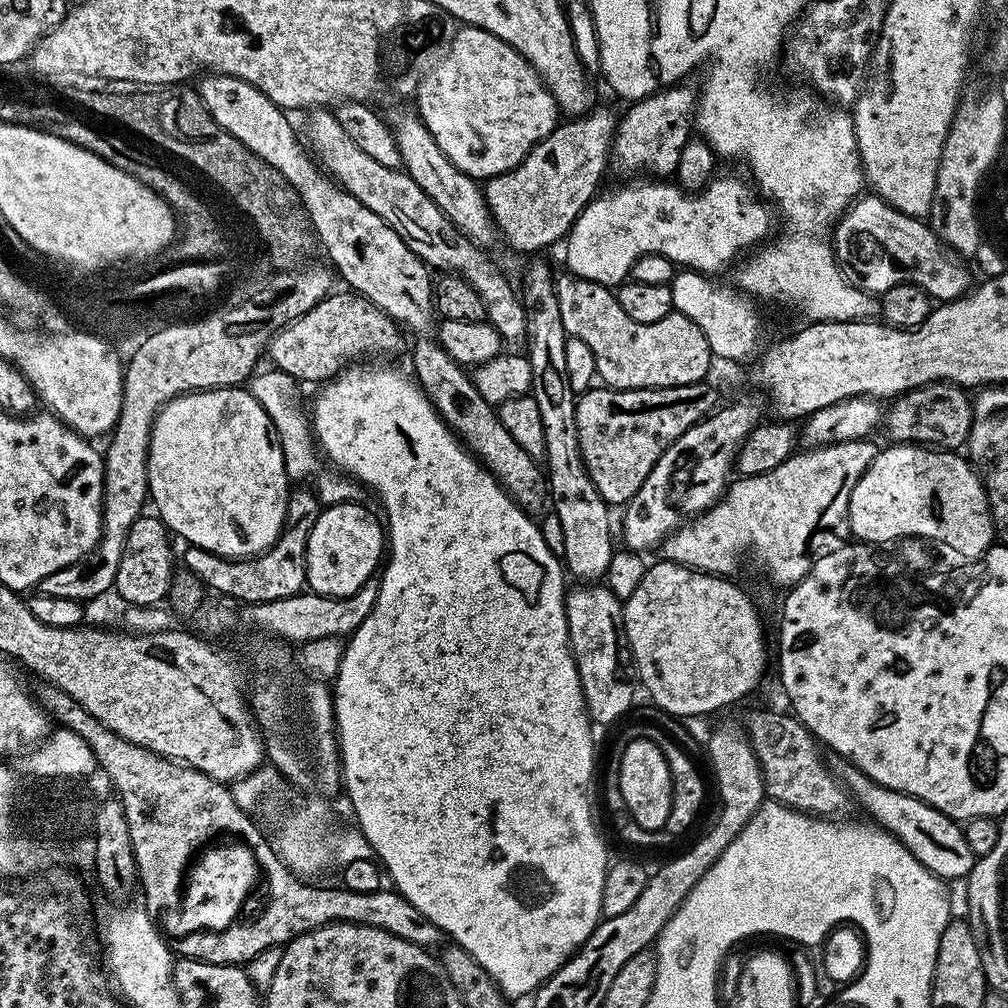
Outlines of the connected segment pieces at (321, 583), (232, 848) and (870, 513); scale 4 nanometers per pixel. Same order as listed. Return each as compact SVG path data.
M340 501L319 509L320 517L312 521L306 542L305 566L313 589L341 596L354 590L370 574L370 570L386 552L386 524L375 516L366 503Z
M226 842L207 848L191 868L188 880L177 899L176 907L165 913L165 928L175 933L211 932L219 934L234 920L239 903L253 891L260 881L257 859L246 846Z
M919 448L888 450L873 459L852 499L852 526L868 546L886 544L891 536L934 534L964 556L977 555L990 540L983 494L967 464L955 455Z

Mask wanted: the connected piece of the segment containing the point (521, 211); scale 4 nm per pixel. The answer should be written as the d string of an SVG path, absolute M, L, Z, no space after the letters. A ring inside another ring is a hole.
M597 107L595 110L588 112L585 115L581 115L579 118L568 118L565 119L566 122L557 123L556 128L547 136L542 142L538 142L530 150L530 154L526 154L526 158L518 166L514 166L514 170L510 170L506 174L498 174L497 176L492 176L483 185L484 197L488 203L488 209L492 215L492 221L495 222L497 229L508 239L508 244L516 252L536 252L532 254L540 254L543 248L548 248L551 244L556 244L567 237L568 232L572 229L572 224L576 219L582 214L582 210L594 199L597 195L598 189L601 187L600 179L604 176L604 167L607 169L610 164L610 153L612 150L612 135L616 132L616 126L618 123L617 113L612 113L608 108Z

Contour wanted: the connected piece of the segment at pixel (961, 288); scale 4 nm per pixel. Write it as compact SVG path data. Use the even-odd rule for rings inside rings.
M875 194L861 195L848 207L830 243L846 283L863 292L883 294L899 284L916 284L933 301L947 302L969 291L967 263L948 245L940 243L931 223L900 212Z

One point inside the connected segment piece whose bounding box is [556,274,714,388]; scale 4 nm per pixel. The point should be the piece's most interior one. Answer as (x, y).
(673, 352)

